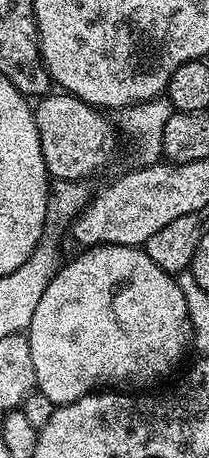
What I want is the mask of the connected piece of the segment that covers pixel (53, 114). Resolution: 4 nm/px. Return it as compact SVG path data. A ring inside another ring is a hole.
M68 93L46 94L33 107L35 129L39 129L41 156L50 176L57 181L85 181L109 159L109 151L117 147L116 130L109 131L109 123L102 112L90 103Z

